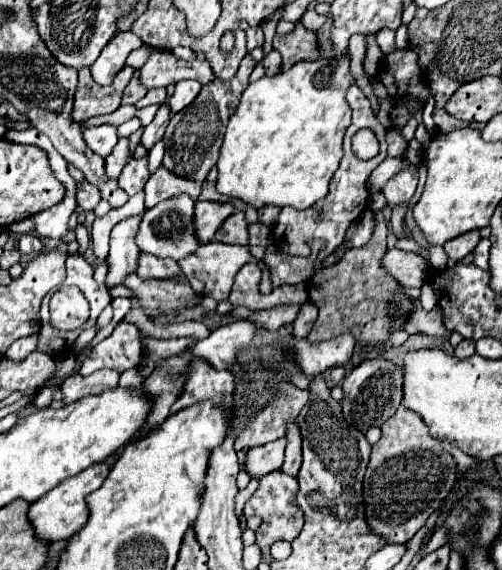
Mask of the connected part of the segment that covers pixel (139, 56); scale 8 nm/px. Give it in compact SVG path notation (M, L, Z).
M144 46L144 48L138 48L138 50L130 52L130 56L128 56L126 64L134 66L134 68L140 68L140 64L144 64L144 62L148 60L148 56L150 56L150 48L148 48L148 46Z

